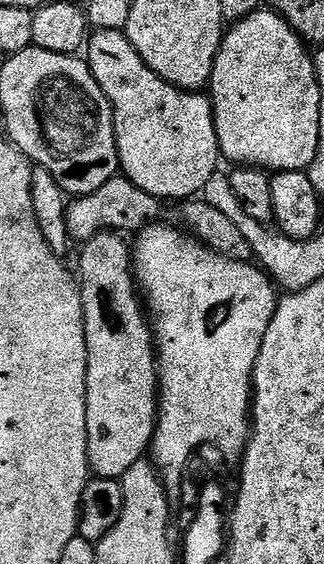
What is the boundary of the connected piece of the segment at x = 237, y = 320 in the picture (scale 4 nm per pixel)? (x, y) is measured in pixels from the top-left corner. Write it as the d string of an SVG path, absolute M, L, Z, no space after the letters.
M167 222L150 224L147 228L137 233L132 244L132 263L134 265L134 279L140 289L141 299L148 309L149 319L152 321L152 331L154 334L154 347L156 349L156 359L158 362L158 423L154 425L154 441L150 443L149 455L152 463L158 469L158 476L162 480L162 485L166 487L166 495L177 498L182 492L182 475L186 472L186 467L190 464L190 459L195 459L205 445L216 446L223 457L241 457L246 451L246 444L250 440L252 431L252 385L254 382L254 367L256 358L260 354L260 346L264 342L264 334L268 334L268 326L272 322L274 312L278 309L280 299L276 291L276 284L261 267L253 263L245 264L242 260L229 260L221 251L210 252L207 245L201 239L187 234L181 227L173 228Z

